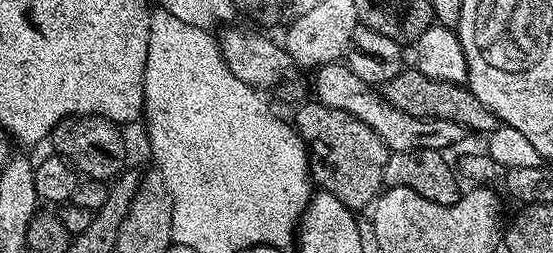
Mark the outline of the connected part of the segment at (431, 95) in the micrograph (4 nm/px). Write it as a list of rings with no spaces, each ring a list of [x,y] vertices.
[[[414,67],[403,68],[393,79],[389,79],[386,85],[382,86],[381,92],[390,105],[409,115],[449,119],[470,132],[472,129],[475,133],[490,135],[501,124],[495,113],[489,111],[489,107],[485,107],[485,103],[481,103],[481,99],[477,99],[477,95],[473,95],[473,91],[466,84],[429,79],[429,75],[425,75]]]

